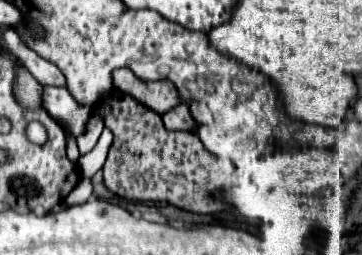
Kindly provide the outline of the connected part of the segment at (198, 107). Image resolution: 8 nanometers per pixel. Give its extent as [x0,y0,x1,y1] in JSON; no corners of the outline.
[189,100,213,124]

